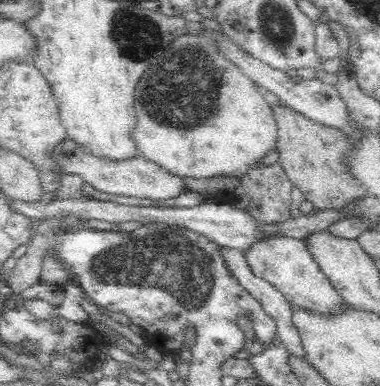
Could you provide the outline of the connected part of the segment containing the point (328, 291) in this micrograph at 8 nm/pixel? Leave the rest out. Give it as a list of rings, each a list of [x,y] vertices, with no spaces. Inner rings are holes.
[[[275,235],[255,245],[253,250],[245,253],[245,256],[255,275],[271,282],[271,285],[287,298],[293,309],[308,311],[311,315],[322,315],[322,317],[339,315],[341,309],[342,311],[349,309],[345,298],[335,290],[331,280],[327,279],[319,264],[313,259],[306,241]]]

